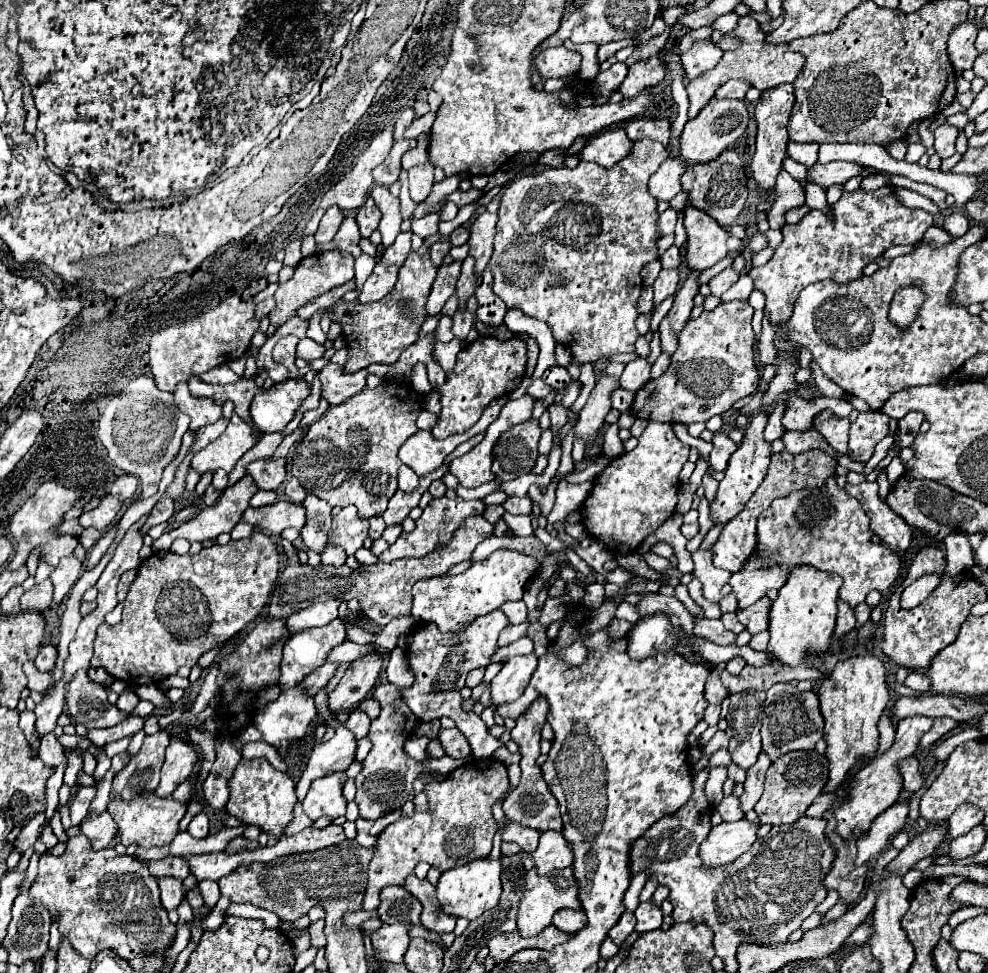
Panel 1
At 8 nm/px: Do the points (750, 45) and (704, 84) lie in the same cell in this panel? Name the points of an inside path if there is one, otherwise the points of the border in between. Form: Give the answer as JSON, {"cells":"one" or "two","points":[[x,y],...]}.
{"cells":"one","points":[[731,71]]}

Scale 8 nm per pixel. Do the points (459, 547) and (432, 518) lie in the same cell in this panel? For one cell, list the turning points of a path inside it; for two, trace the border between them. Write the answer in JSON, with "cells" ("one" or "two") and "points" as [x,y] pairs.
{"cells":"two","points":[[378,560],[383,563],[390,563],[397,559],[425,557],[425,555],[447,546],[451,542],[455,531],[463,527],[469,517],[483,516]]}

